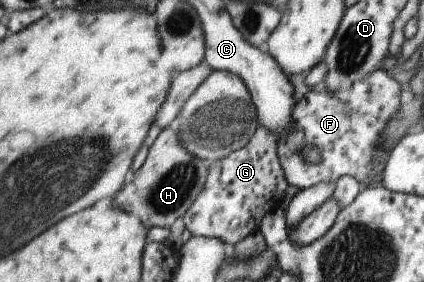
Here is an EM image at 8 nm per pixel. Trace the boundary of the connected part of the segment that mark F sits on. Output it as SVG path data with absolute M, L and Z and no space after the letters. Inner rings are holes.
M380 69L356 80L348 97L338 99L325 88L305 93L293 107L292 129L278 144L287 184L304 189L317 183L333 183L340 176L349 175L362 188L381 186L381 172L388 152L378 149L376 143L379 133L398 111L403 95L397 81ZM309 146L320 152L321 160L317 164L305 162L299 153Z

